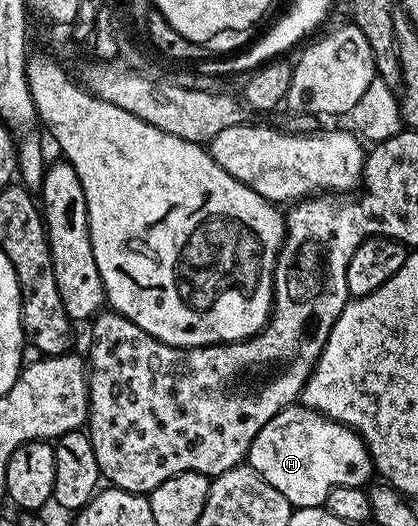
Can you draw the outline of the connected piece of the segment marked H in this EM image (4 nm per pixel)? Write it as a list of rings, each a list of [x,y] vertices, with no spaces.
[[[293,405],[283,407],[254,437],[254,441],[248,450],[247,466],[253,467],[262,478],[286,501],[292,503],[293,508],[298,507],[318,507],[324,504],[330,489],[335,487],[364,487],[369,482],[368,478],[373,478],[374,468],[372,458],[368,452],[368,446],[364,444],[364,438],[353,431],[344,423],[339,423],[333,419],[327,419],[322,413],[303,405]]]

